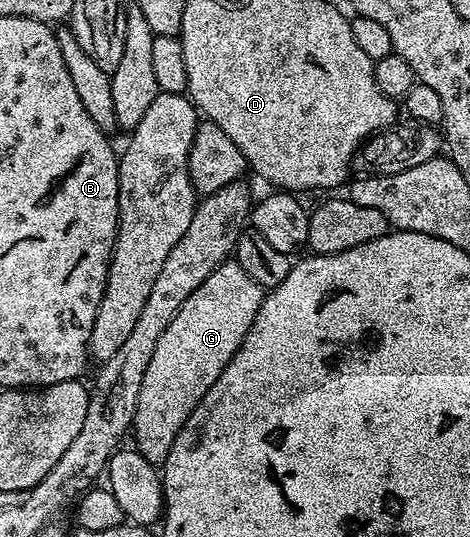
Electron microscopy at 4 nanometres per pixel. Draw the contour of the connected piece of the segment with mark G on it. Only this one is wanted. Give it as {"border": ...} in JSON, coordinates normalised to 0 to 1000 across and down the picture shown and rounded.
{"border":[[[483,482],[474,493],[460,497],[460,505],[451,505],[451,512],[443,512],[443,520],[434,520],[434,527],[426,527],[426,534],[417,534],[417,542],[409,542],[400,557],[391,557],[391,572],[383,572],[366,601],[349,609],[349,624],[340,624],[332,654],[323,654],[323,676],[315,676],[315,691],[306,691],[306,713],[298,713],[298,743],[289,750],[281,793],[283,827],[294,844],[315,855],[315,862],[340,870],[353,860],[383,795],[391,795],[400,773],[409,773],[426,743],[443,736],[451,713],[468,706],[477,683],[494,661],[502,661],[511,639],[528,624],[536,594],[545,594],[545,579],[553,579],[557,570],[560,551],[562,540],[545,527],[545,520],[530,516],[504,486]]]}

